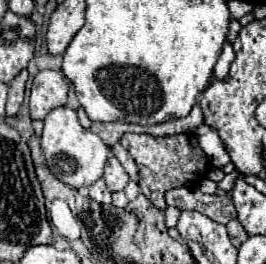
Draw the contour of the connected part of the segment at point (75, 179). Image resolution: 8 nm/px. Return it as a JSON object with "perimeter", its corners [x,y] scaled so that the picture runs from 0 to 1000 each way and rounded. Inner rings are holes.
{"perimeter":[[[226,402],[165,447],[165,492],[150,523],[158,523],[158,576],[173,591],[188,652],[241,697],[301,712],[301,705],[338,705],[368,674],[383,674],[414,561],[383,538],[368,508],[301,477],[293,439],[263,402]]]}

